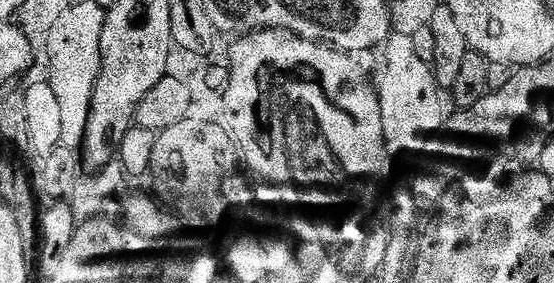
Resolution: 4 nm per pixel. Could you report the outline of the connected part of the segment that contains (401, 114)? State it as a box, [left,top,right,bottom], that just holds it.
[375,31,447,160]

